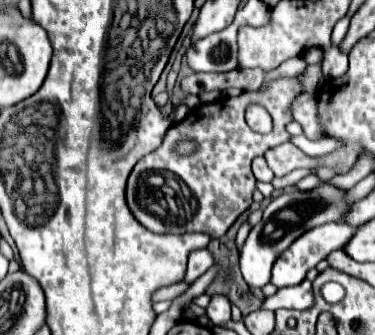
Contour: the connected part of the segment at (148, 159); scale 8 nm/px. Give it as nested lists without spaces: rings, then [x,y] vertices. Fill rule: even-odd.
[[[290,77],[274,81],[266,91],[252,91],[252,93],[248,91],[238,97],[222,97],[214,103],[194,107],[184,121],[170,127],[164,143],[156,151],[148,153],[134,165],[126,187],[126,201],[132,215],[152,233],[206,233],[212,239],[224,235],[228,227],[236,221],[236,217],[242,215],[252,205],[252,193],[256,189],[256,179],[250,169],[252,159],[256,155],[264,155],[268,149],[290,139],[286,125],[292,121],[290,105],[296,99],[296,95],[300,95],[300,83]],[[254,103],[262,105],[264,109],[270,109],[270,117],[274,121],[270,133],[256,133],[248,127],[244,113],[246,107]],[[186,139],[196,141],[196,149],[190,155],[176,153],[178,141]]]

